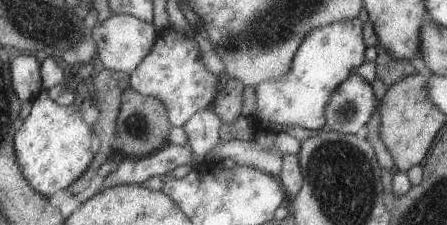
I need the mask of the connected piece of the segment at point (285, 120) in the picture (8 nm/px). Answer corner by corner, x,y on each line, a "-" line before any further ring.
358,19
332,23
328,27
318,27
312,31
304,43
300,43
300,49
296,51
296,59
292,59
292,67
276,77
268,77
260,83
256,83
256,109
250,117
252,123
252,135
260,133
276,133
272,125
278,127
292,127
292,129
306,129
306,131
320,131
326,123
324,109
330,95
334,95
334,89
340,87
344,79
348,79
350,71
356,67
362,67
364,57
364,29

